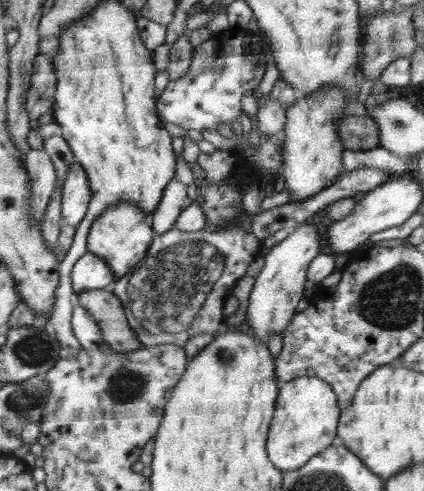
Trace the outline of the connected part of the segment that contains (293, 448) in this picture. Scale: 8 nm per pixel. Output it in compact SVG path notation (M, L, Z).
M316 377L294 379L282 386L282 399L278 399L278 415L270 426L269 459L282 471L292 471L305 466L318 453L337 442L341 408L337 394L326 381Z

